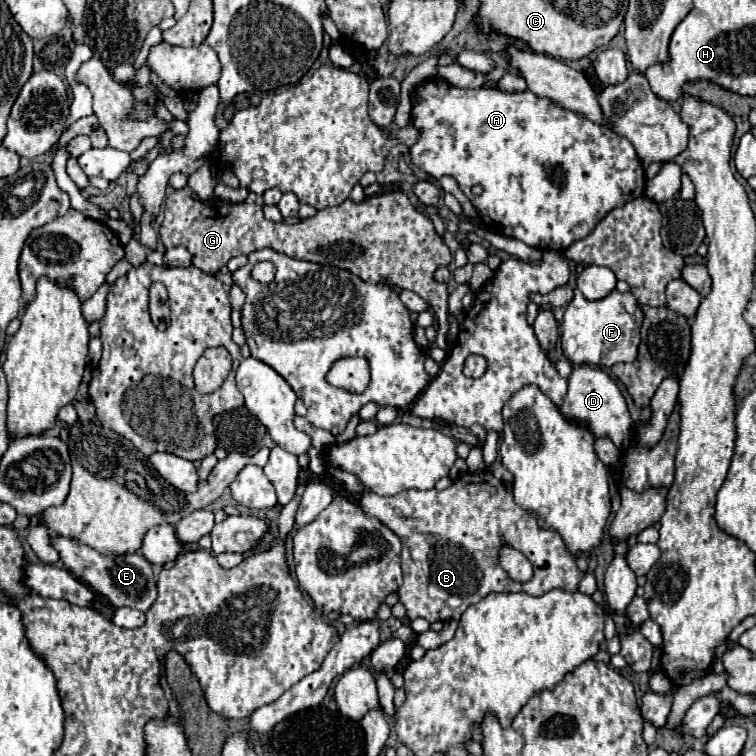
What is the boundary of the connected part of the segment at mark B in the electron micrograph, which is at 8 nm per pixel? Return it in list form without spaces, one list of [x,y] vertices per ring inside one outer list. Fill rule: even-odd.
[[[488,470],[468,472],[446,490],[404,490],[390,498],[364,492],[360,506],[366,516],[390,526],[402,540],[404,584],[398,596],[410,620],[460,620],[470,604],[480,602],[490,592],[528,592],[532,596],[554,588],[576,592],[584,578],[584,572],[578,570],[562,538],[550,528],[540,528],[536,518],[524,512]],[[504,544],[520,550],[532,562],[534,578],[526,584],[514,582],[506,570],[494,570],[494,548]],[[424,590],[428,598],[422,598]]]

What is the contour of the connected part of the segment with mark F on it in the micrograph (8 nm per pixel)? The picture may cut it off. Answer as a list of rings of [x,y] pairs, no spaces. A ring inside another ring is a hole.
[[[612,290],[606,298],[602,300],[586,300],[580,292],[574,294],[574,300],[566,306],[564,310],[564,320],[560,326],[560,344],[564,350],[564,356],[574,364],[574,366],[598,366],[598,368],[610,368],[612,364],[618,362],[632,362],[636,360],[638,344],[640,344],[640,320],[642,312],[638,308],[636,298],[626,292]]]

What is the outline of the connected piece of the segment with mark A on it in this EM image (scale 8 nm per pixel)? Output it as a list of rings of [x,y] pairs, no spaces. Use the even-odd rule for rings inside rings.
[[[428,78],[412,94],[412,124],[420,128],[420,138],[410,148],[410,156],[420,170],[434,178],[444,174],[456,178],[490,232],[518,238],[542,252],[566,250],[576,240],[588,236],[608,212],[644,194],[644,168],[624,136],[572,110],[564,110],[548,98],[538,98],[530,90],[462,90],[442,78]],[[474,184],[484,188],[480,196],[472,194],[470,188]]]

